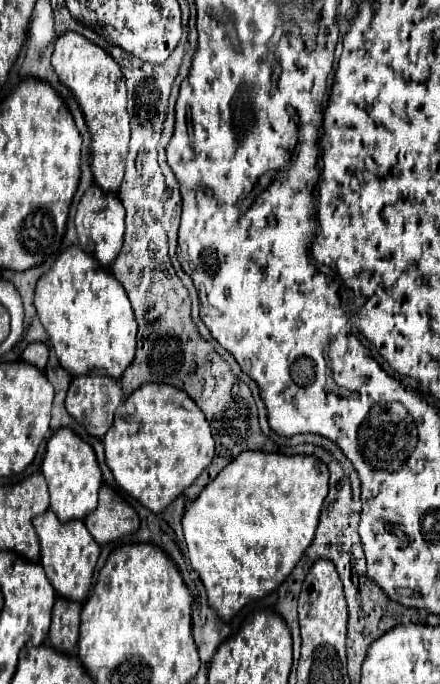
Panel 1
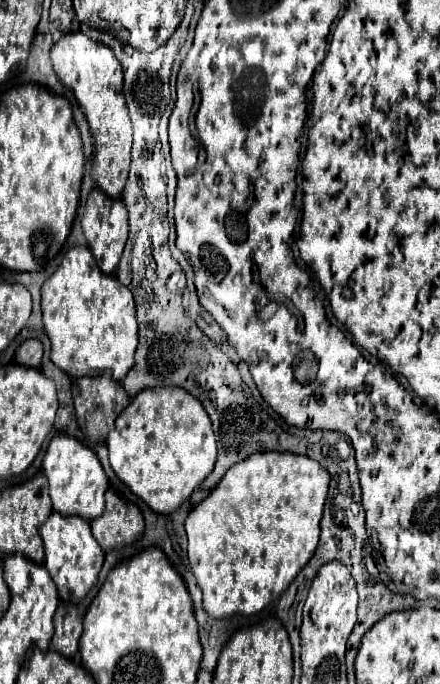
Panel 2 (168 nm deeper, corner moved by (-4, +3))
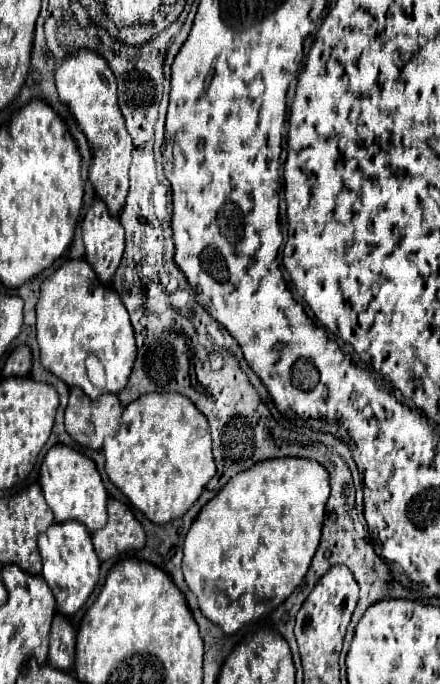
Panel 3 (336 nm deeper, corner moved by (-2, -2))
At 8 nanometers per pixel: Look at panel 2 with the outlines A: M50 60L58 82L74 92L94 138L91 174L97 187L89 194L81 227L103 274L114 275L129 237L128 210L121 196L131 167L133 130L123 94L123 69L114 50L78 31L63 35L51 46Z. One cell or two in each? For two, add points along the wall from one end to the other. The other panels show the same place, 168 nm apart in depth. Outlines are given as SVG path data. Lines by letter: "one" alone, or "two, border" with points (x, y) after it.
A: two, border (96, 187), (111, 198), (120, 198)

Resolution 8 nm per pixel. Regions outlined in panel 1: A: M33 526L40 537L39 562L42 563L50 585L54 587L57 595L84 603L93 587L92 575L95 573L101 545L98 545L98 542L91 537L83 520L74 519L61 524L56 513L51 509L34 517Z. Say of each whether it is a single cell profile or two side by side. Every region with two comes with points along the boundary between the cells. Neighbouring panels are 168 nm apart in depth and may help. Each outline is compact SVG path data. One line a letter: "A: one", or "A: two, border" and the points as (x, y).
A: one

